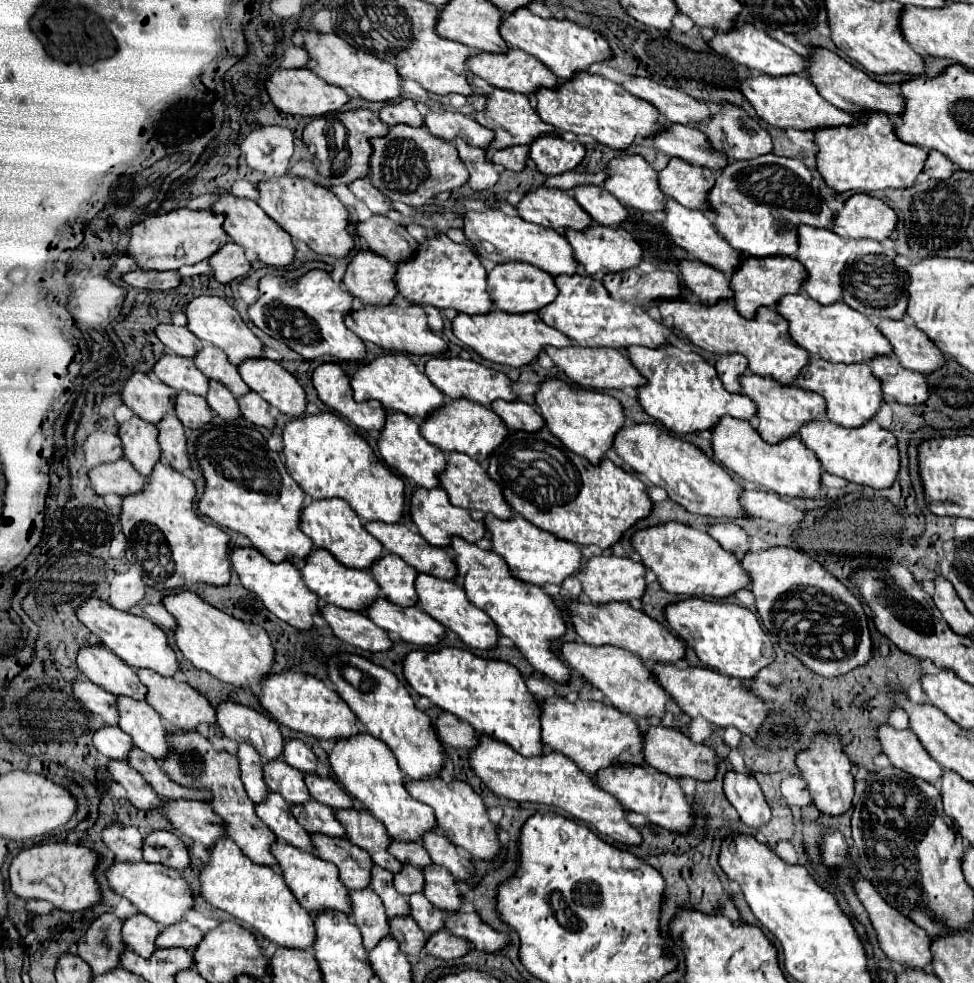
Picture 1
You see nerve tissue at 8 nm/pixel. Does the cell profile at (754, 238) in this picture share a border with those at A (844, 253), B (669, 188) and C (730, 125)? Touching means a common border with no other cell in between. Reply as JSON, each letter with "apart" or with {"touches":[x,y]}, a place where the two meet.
{"A":{"touches":[798,233]},"B":{"touches":[708,195]},"C":{"touches":[750,159]}}

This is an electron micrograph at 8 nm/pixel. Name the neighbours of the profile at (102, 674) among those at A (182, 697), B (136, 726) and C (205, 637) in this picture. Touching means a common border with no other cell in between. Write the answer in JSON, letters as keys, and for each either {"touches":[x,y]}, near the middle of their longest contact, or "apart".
{"A":{"touches":[142,684]},"B":{"touches":[130,697]},"C":"apart"}

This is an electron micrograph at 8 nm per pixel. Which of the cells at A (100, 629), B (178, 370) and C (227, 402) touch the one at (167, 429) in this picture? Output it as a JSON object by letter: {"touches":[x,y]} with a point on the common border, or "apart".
{"A":"apart","B":"apart","C":"apart"}

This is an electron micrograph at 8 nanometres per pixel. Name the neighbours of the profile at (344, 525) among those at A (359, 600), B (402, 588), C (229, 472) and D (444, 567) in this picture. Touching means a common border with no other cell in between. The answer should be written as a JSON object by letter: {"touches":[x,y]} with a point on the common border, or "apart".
{"A":{"touches":[340,562]},"B":{"touches":[377,560]},"C":{"touches":[304,532]},"D":{"touches":[374,537]}}

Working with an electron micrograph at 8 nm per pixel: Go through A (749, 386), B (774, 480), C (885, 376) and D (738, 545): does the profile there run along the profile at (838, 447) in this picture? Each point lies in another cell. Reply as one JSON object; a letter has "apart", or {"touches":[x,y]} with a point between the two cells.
{"A":{"touches":[808,423]},"B":{"touches":[812,452]},"C":"apart","D":"apart"}

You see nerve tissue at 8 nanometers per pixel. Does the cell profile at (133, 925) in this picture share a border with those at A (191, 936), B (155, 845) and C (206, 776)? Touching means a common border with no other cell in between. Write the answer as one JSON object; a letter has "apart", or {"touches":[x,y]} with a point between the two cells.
{"A":{"touches":[156,938]},"B":"apart","C":"apart"}

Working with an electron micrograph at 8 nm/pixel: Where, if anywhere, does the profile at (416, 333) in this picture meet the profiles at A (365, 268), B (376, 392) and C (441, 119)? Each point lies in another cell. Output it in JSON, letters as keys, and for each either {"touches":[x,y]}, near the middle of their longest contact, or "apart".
{"A":{"touches":[375,305]},"B":{"touches":[399,353]},"C":"apart"}

